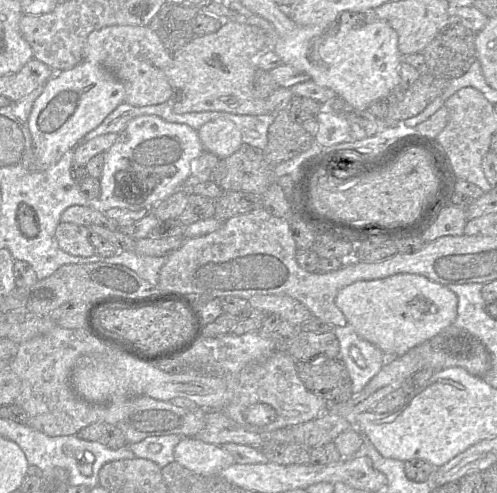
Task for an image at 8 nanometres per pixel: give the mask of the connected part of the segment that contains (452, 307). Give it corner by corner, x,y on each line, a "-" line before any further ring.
399,273
382,279
356,281
338,292
335,304
360,338
375,345
387,358
393,358
405,355
410,349
453,325
458,298
446,285
418,274

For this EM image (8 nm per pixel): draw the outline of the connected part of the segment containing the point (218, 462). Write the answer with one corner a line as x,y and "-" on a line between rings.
183,437
174,449
174,459
183,467
204,476
218,476
220,471
235,464
233,456
223,447
193,437

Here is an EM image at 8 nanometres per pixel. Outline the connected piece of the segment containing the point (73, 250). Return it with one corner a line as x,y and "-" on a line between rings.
60,222
55,231
55,238
60,249
70,255
89,257
96,254
88,227

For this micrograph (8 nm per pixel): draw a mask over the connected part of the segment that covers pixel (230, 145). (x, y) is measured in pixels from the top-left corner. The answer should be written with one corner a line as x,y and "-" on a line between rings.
216,119
204,124
197,134
204,150
224,159
242,145
242,133
234,122
227,119

